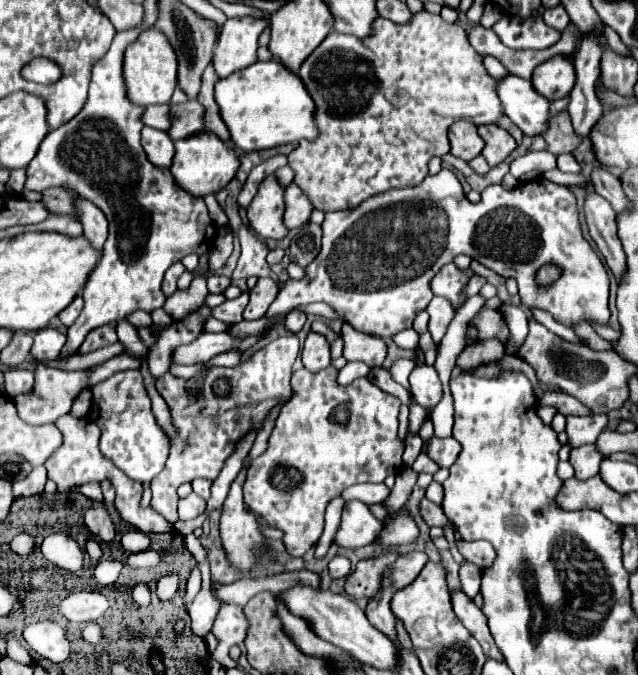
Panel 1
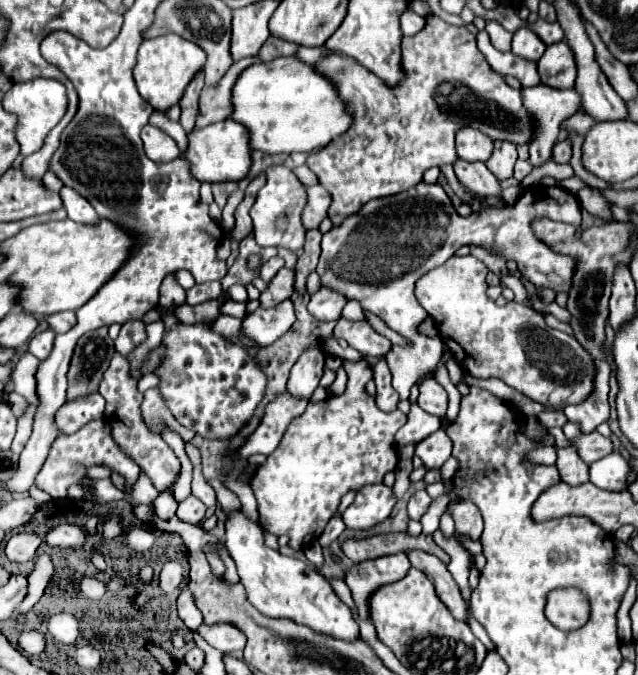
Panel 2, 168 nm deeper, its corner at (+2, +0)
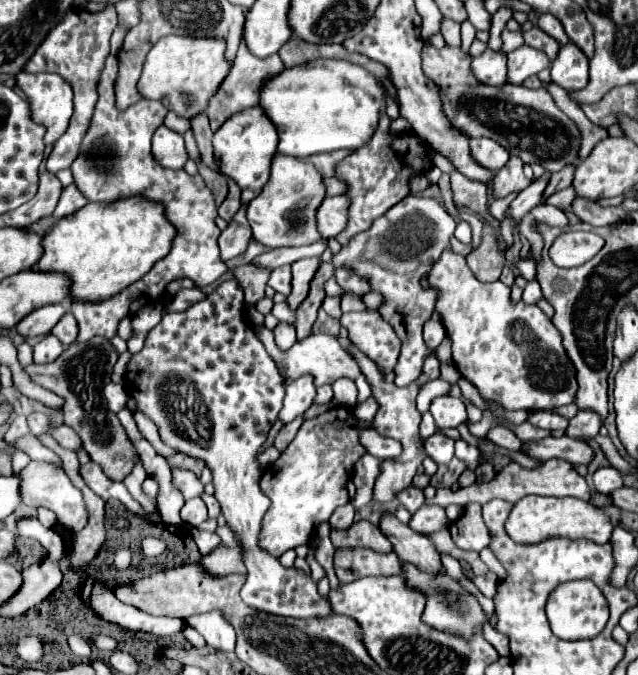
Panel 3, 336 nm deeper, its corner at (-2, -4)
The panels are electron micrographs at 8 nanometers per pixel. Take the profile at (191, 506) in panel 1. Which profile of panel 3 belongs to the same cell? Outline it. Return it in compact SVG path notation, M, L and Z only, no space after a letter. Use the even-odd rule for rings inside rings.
M199 496L187 500L185 506L181 508L181 520L183 520L183 524L189 524L189 526L195 526L197 528L201 522L207 520L205 502Z

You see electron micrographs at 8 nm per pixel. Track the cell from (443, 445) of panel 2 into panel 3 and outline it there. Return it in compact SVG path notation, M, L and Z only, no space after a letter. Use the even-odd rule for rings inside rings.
M437 432L425 440L425 452L435 464L449 464L453 458L453 444L455 440Z

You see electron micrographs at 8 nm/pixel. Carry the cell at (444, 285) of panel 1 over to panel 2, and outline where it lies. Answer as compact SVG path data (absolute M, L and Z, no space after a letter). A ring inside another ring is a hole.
M453 256L443 266L429 270L425 276L417 280L415 296L419 304L427 310L427 314L435 320L435 326L451 350L457 364L475 378L499 378L513 390L525 394L533 402L553 408L565 408L567 404L583 402L593 390L595 364L591 356L581 348L581 344L559 330L553 330L545 324L543 316L529 306L507 302L505 306L497 306L487 296L487 268L475 256Z

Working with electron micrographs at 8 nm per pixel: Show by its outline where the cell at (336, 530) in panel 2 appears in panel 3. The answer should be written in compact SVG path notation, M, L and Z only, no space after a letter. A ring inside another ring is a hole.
M349 502L349 506L341 506L341 510L333 512L333 516L329 518L329 524L333 530L347 530L353 524L353 516L355 516L355 508Z

